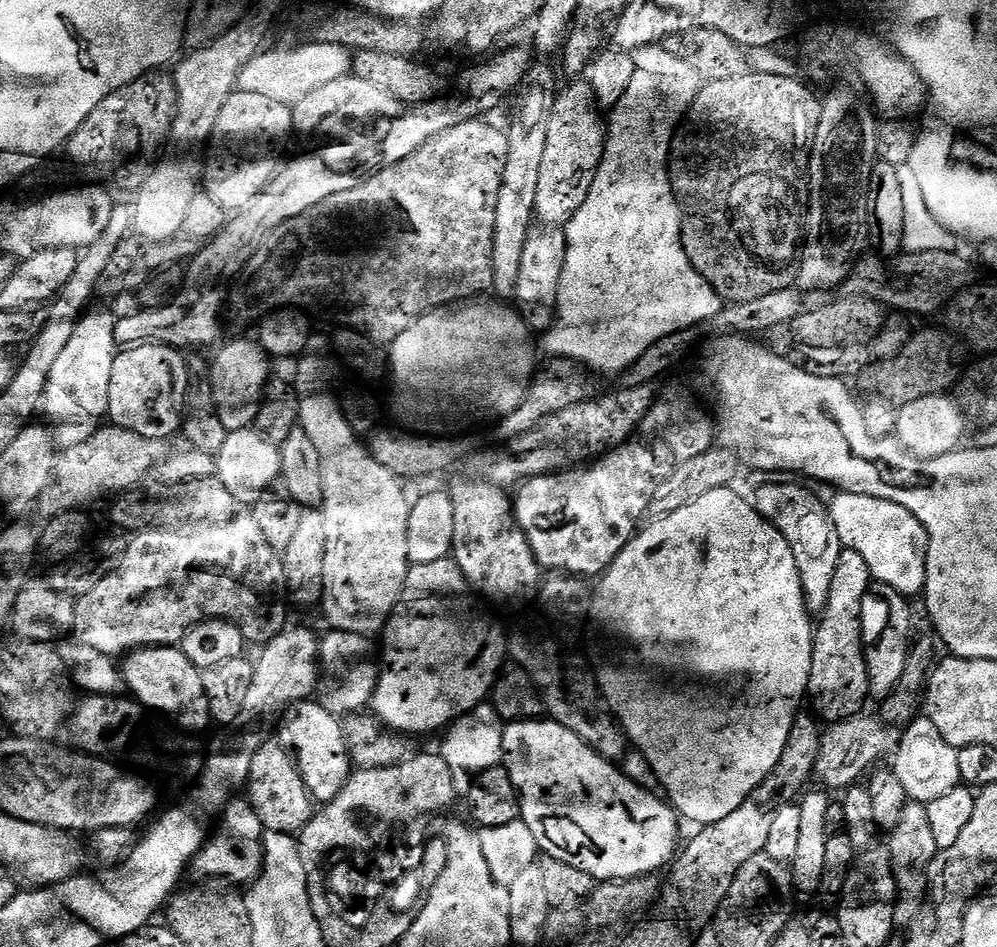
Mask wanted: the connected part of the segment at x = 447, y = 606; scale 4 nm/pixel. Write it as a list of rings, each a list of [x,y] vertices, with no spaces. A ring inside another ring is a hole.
[[[445,558],[430,562],[429,564],[413,564],[408,569],[408,577],[404,583],[404,589],[400,595],[400,601],[397,602],[394,611],[391,613],[392,632],[385,631],[384,636],[384,660],[382,656],[382,667],[380,670],[380,680],[376,683],[376,693],[372,695],[370,705],[371,711],[391,731],[401,734],[413,734],[412,732],[436,732],[439,728],[447,729],[457,718],[471,713],[485,701],[489,699],[493,683],[500,675],[506,664],[506,632],[500,628],[495,628],[488,620],[476,620],[476,616],[470,609],[464,608],[464,604],[459,600],[459,596],[464,596],[470,592],[468,579],[462,574],[462,570],[456,564],[455,560]]]

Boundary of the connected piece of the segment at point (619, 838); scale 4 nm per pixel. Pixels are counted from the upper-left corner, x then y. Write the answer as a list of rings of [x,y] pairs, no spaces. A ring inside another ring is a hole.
[[[541,718],[539,720],[514,720],[503,725],[502,750],[504,757],[502,766],[510,774],[510,782],[514,782],[517,792],[520,794],[520,819],[530,828],[534,834],[539,851],[546,856],[558,858],[558,862],[566,862],[566,866],[578,866],[586,870],[593,880],[597,882],[623,882],[625,880],[638,880],[642,876],[652,876],[656,874],[663,864],[671,865],[677,855],[680,844],[680,824],[681,817],[667,799],[661,798],[657,793],[648,792],[642,786],[634,783],[630,777],[613,761],[605,760],[599,752],[582,739],[578,734],[574,734],[565,725],[560,725],[554,719]]]

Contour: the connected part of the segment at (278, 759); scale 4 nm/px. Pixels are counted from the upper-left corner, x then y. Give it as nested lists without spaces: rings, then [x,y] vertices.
[[[265,739],[253,755],[246,783],[246,799],[251,804],[258,822],[262,822],[265,832],[286,832],[298,834],[312,821],[314,801],[302,778],[300,768],[292,755],[279,742],[279,739]]]

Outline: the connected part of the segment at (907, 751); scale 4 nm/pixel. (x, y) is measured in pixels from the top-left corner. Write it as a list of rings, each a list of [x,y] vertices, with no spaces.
[[[926,718],[915,719],[903,729],[903,737],[895,752],[894,771],[898,774],[902,786],[906,786],[909,801],[927,806],[931,800],[942,798],[942,794],[948,794],[950,790],[961,787],[958,751],[950,747],[946,738],[942,738],[942,734],[938,734],[934,722]]]

